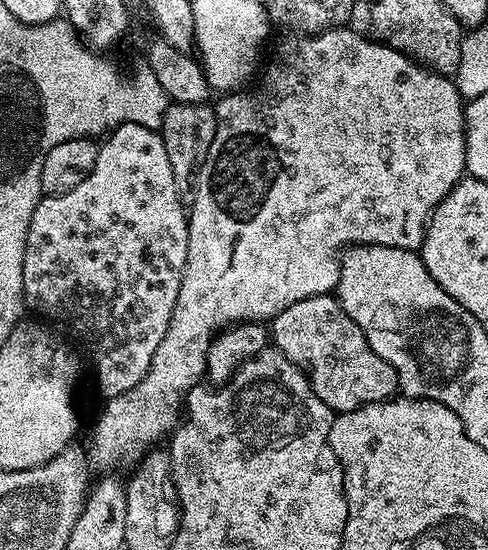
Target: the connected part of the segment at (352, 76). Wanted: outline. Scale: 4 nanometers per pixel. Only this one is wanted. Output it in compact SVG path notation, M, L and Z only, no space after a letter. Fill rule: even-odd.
M345 26L315 34L293 35L288 38L292 40L282 41L277 46L272 61L268 65L263 65L264 77L261 78L260 84L253 83L247 90L233 90L221 95L220 101L215 101L214 142L210 142L206 162L202 162L194 203L188 212L188 249L182 286L178 290L178 302L174 302L170 326L166 326L166 334L162 342L158 342L158 350L154 350L154 358L150 362L150 368L146 370L146 376L124 394L107 397L105 404L108 405L101 410L100 417L92 428L92 437L88 440L88 448L86 447L86 460L95 471L97 468L97 473L106 474L111 470L120 470L116 468L122 467L123 464L135 465L145 452L159 445L160 439L164 435L165 439L177 427L189 390L205 379L206 354L218 332L231 328L233 324L270 322L278 314L282 314L286 306L294 306L294 302L302 302L302 298L329 295L340 281L340 258L349 245L377 244L419 249L420 243L424 240L424 232L428 229L428 219L432 216L432 211L442 202L442 198L446 198L446 194L450 194L450 190L459 180L465 179L465 101L457 91L455 83L449 77L421 66L397 48L391 48L388 44L367 35L359 36L350 29L351 27Z

